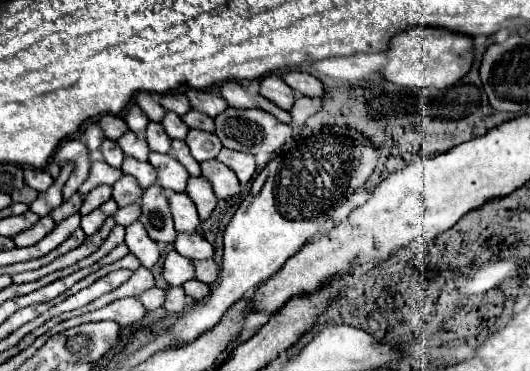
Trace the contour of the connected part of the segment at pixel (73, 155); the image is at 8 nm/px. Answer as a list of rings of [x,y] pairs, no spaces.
[[[67,140],[67,142],[63,142],[61,148],[57,150],[57,154],[53,156],[51,164],[47,166],[49,174],[51,174],[53,178],[57,178],[57,176],[59,176],[59,170],[61,170],[67,162],[73,162],[73,164],[75,164],[75,170],[71,172],[71,176],[69,176],[65,188],[63,188],[63,198],[65,198],[65,200],[71,198],[71,196],[77,192],[77,188],[83,184],[83,180],[85,180],[87,174],[89,174],[87,146],[85,146],[83,142],[79,142],[79,140]]]

